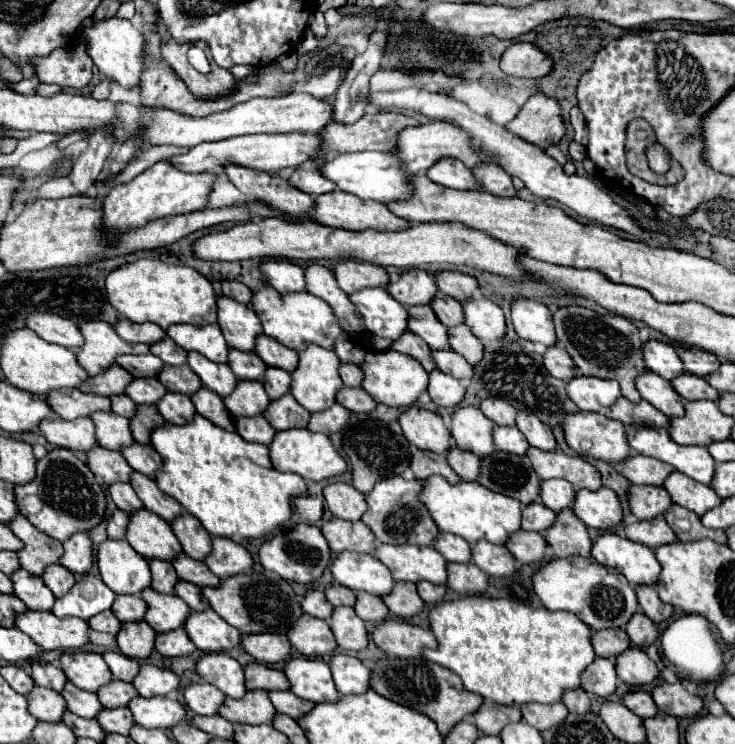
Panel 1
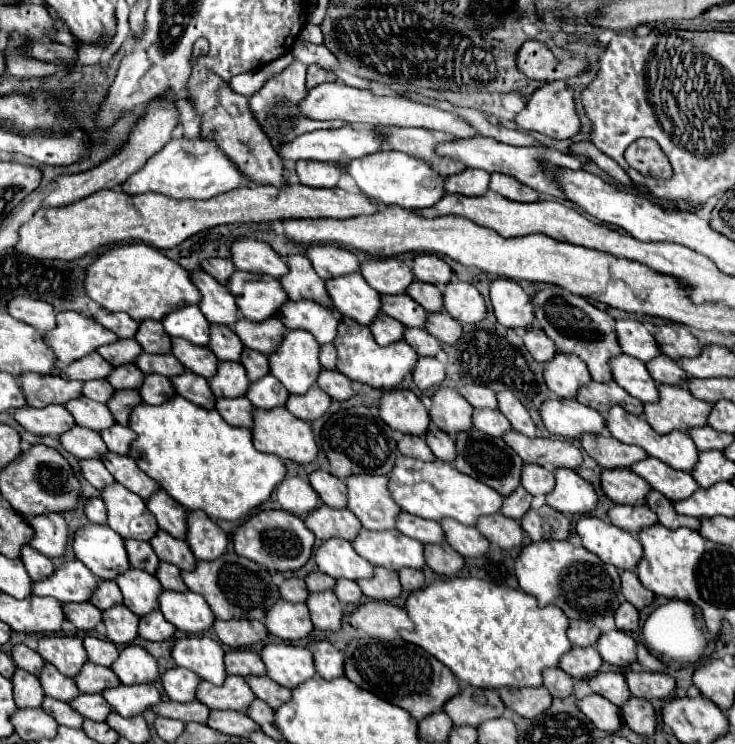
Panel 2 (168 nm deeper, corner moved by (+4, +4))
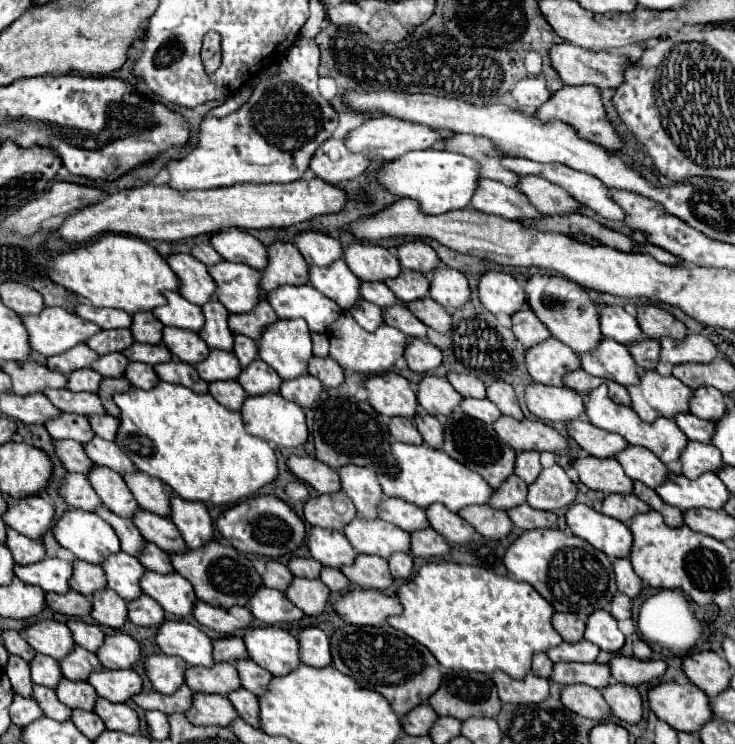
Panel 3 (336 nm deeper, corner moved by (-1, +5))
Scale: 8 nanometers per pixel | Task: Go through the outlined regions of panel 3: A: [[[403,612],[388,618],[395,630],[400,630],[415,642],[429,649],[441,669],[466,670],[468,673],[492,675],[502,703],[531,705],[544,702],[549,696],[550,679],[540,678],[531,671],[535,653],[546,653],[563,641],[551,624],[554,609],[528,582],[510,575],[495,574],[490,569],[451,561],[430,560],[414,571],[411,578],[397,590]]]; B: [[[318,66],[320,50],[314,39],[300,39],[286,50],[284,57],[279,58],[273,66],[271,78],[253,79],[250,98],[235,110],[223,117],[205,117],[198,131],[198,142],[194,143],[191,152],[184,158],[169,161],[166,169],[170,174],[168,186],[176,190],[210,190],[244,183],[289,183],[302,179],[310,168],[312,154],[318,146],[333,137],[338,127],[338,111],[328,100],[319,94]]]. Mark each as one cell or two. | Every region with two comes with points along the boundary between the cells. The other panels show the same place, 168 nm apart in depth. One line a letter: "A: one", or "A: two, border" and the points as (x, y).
A: two, border (530, 672), (518, 679), (509, 676), (500, 669), (496, 669), (491, 674)
B: one

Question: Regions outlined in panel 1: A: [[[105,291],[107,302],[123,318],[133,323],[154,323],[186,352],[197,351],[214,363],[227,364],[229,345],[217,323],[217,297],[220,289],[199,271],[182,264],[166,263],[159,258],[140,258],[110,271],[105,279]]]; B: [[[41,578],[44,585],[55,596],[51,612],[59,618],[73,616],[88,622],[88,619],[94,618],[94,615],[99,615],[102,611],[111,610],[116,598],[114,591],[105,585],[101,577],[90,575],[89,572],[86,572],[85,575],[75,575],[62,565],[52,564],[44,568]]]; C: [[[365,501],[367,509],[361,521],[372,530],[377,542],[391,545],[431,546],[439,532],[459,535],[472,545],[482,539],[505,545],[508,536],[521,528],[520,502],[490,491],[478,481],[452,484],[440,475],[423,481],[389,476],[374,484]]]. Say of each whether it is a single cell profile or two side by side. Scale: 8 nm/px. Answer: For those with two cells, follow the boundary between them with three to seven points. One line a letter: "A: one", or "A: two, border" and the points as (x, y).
A: two, border (216, 323), (208, 322), (195, 325), (189, 322), (177, 322), (171, 324), (165, 330)
B: two, border (76, 575), (70, 588), (64, 594), (55, 597)
C: two, border (421, 481), (416, 498), (425, 507), (439, 531)

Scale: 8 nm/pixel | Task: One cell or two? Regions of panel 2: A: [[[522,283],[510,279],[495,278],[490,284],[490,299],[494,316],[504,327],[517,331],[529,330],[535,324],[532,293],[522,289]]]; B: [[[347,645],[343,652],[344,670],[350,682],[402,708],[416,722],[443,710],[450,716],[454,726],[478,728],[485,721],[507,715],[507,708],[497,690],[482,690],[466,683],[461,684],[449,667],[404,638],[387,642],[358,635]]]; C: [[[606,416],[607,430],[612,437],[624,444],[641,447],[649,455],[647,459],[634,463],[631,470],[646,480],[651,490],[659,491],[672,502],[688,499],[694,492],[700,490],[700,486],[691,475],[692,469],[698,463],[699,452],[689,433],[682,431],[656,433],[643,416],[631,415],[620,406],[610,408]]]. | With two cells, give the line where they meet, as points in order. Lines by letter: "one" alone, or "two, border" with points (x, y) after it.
A: one
B: two, border (461, 684), (458, 692), (443, 705), (443, 709)
C: two, border (648, 456), (659, 458), (674, 468), (690, 472)

